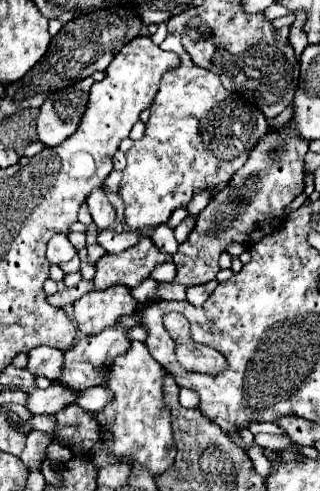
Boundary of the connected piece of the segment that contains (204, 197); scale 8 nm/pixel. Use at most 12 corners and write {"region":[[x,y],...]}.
{"region":[[208,192],[194,194],[188,216],[196,218],[210,202]]}

